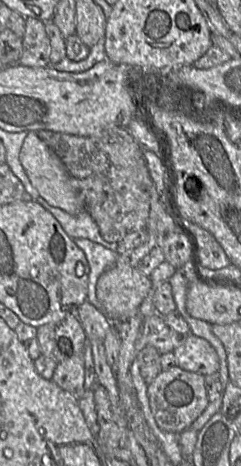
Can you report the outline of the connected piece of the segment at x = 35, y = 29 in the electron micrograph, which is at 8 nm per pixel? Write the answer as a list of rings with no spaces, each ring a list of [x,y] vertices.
[[[28,17],[22,36],[22,53],[19,64],[26,67],[46,67],[50,65],[51,45],[42,21]]]

